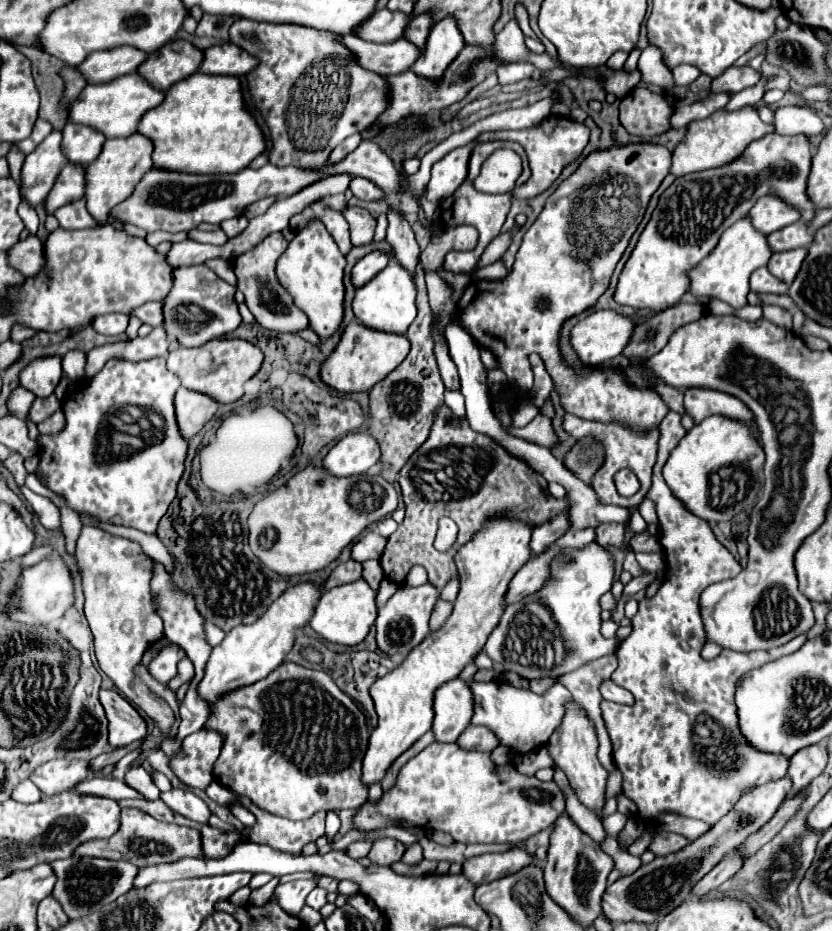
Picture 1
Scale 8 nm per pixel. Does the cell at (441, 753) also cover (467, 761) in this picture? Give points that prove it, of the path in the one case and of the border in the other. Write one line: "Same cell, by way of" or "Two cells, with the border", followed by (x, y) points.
Same cell, by way of (451, 763), (468, 768)

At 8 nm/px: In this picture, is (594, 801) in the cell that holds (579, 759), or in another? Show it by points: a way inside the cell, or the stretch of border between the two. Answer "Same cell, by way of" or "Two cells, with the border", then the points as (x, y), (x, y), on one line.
Same cell, by way of (593, 795)

